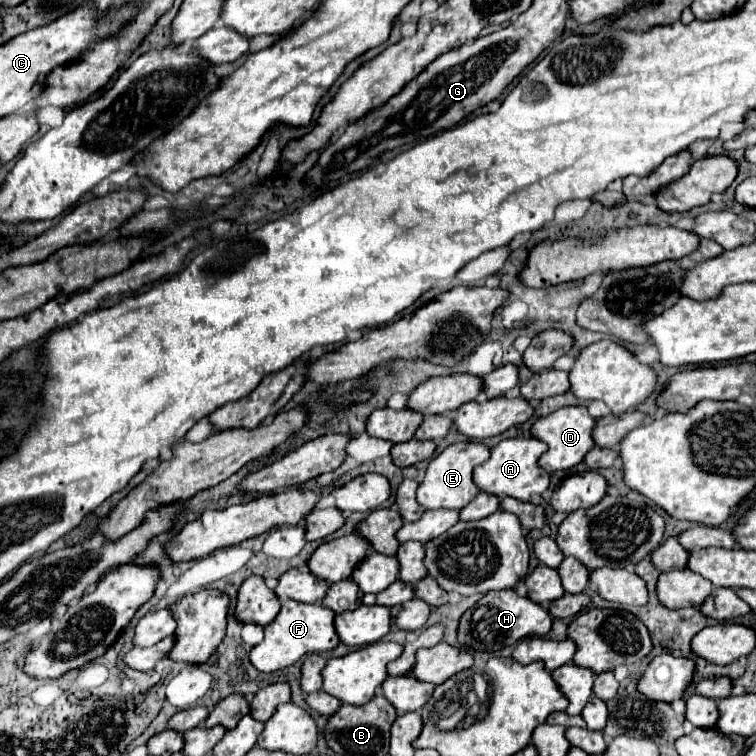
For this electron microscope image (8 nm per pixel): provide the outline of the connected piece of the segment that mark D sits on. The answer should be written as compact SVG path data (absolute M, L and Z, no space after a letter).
M569 406L569 408L561 408L545 418L539 418L533 428L531 434L539 440L543 440L545 444L549 444L549 450L543 454L543 458L539 460L539 464L549 470L567 470L573 468L577 464L581 464L585 460L585 454L595 446L593 440L593 430L595 430L597 420L593 416L589 416L585 406Z

